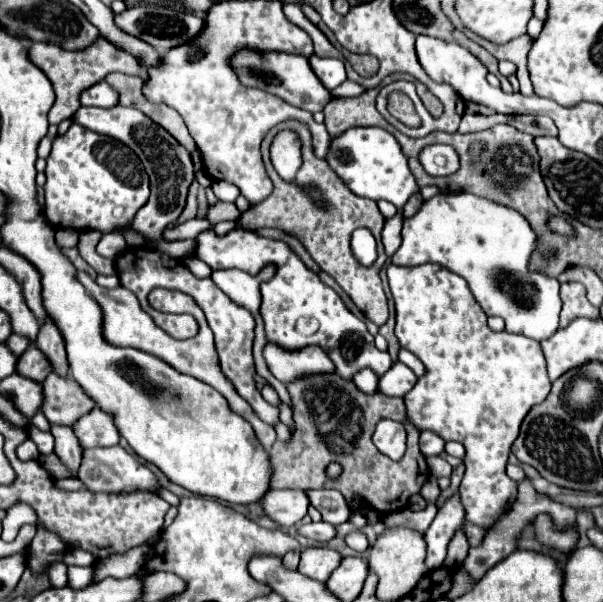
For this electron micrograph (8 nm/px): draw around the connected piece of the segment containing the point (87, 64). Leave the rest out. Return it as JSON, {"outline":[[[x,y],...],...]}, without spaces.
{"outline":[[[98,36],[96,42],[88,48],[80,51],[70,51],[60,48],[58,44],[48,44],[48,42],[32,42],[30,44],[30,60],[42,68],[42,72],[50,78],[54,92],[56,92],[56,102],[48,114],[50,124],[60,124],[66,118],[72,118],[74,112],[80,108],[80,92],[86,88],[94,86],[96,82],[104,80],[110,72],[124,72],[124,74],[134,74],[146,80],[146,68],[140,66],[134,57],[123,51],[103,36]]]}

